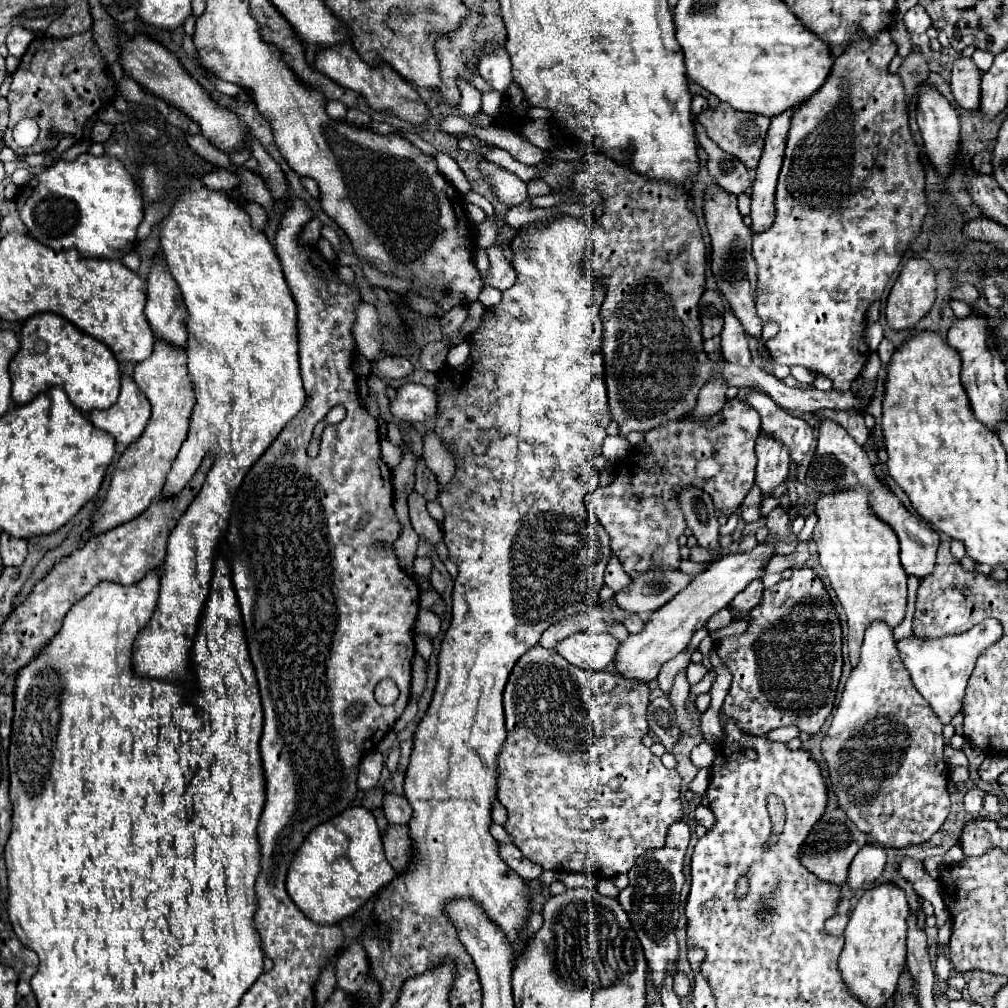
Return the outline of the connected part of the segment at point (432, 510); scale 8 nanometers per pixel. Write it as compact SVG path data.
M435 498L435 500L431 500L431 502L427 502L427 512L429 512L429 516L441 526L443 524L443 508L441 508L441 504L439 504L439 500Z

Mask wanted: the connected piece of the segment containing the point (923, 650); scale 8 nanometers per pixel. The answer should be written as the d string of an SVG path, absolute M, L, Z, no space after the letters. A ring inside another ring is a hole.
M983 620L975 628L961 632L961 634L925 638L925 640L911 634L897 642L901 660L905 662L915 688L919 690L919 694L925 700L929 700L929 704L933 706L935 714L941 718L943 724L949 724L949 720L961 710L967 680L975 668L975 660L977 660L979 652L985 646L997 642L999 638L1001 638L1001 624L997 624L997 620Z

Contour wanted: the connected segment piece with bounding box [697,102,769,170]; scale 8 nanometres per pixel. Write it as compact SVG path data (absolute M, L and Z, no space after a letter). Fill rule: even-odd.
M721 102L717 108L707 108L703 114L697 116L699 122L705 126L707 136L727 154L731 154L733 158L741 160L747 170L755 170L763 152L763 142L765 142L765 134L769 128L769 118L765 116L749 116L745 112L737 112L735 108L731 108L727 102Z

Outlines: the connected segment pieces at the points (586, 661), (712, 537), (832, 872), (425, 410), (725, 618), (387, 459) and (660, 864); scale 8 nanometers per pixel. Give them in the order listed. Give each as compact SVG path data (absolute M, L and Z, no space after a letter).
M575 632L557 644L557 654L569 664L587 670L605 670L617 652L619 642L611 634Z
M691 486L681 492L679 502L681 502L681 512L685 516L685 522L693 530L697 544L711 552L719 550L721 548L719 546L719 522L717 522L717 512L709 496Z
M837 808L837 810L825 812L823 818L813 828L813 832L807 836L801 852L801 862L809 872L819 876L821 880L841 886L847 880L847 870L855 852L859 852L865 844L867 844L865 834L857 830L857 826L847 818L847 814L841 808Z
M403 384L397 388L393 400L389 400L389 410L395 418L407 422L429 422L437 416L437 396L423 384Z
M723 608L714 614L706 623L708 631L712 632L717 628L725 628L731 624L731 612L728 608Z
M381 440L381 460L383 460L391 470L395 470L395 466L399 466L401 456L403 456L403 450L401 450L401 448L393 446L389 440Z
M675 822L669 828L669 836L665 842L665 848L645 852L641 860L629 870L629 888L625 888L619 894L619 904L629 914L629 920L637 932L637 938L641 940L645 960L649 966L651 982L657 990L661 990L663 980L671 974L677 974L677 960L679 960L679 944L675 936L675 926L679 920L679 894L685 884L683 876L683 858L687 852L687 846L691 842L691 830L685 822Z

